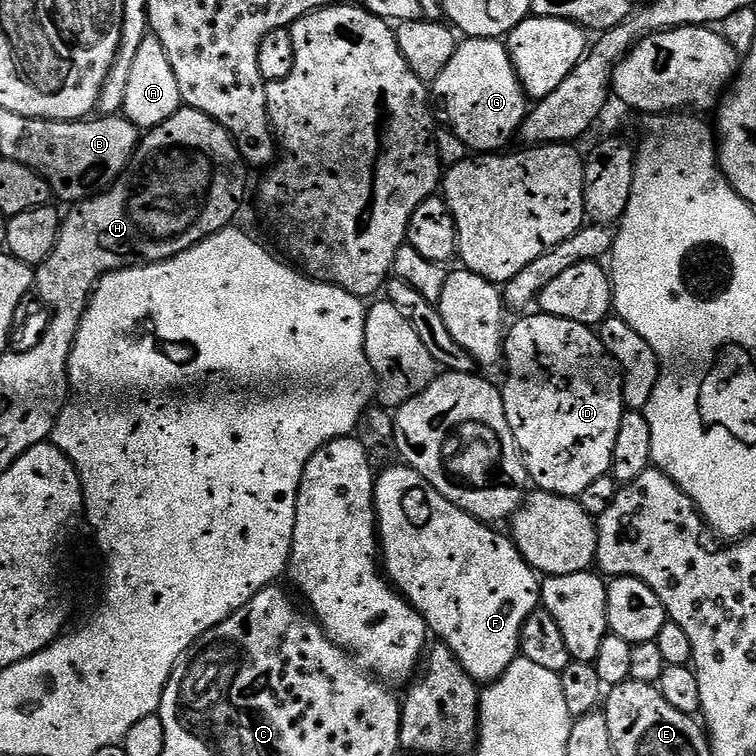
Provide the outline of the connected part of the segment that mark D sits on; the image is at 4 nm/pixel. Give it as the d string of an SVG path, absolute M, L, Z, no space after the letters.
M524 314L519 317L520 320L516 325L509 327L507 329L505 338L504 338L504 355L503 359L508 360L508 381L505 384L502 384L502 391L504 393L504 405L506 406L506 422L510 422L510 430L514 430L514 438L516 439L516 444L520 448L520 453L524 455L524 465L528 468L528 479L539 491L542 492L553 492L559 496L570 496L573 498L578 498L582 494L582 490L586 490L586 486L590 486L590 482L595 482L597 478L602 478L603 476L609 475L612 471L612 459L614 458L614 442L618 442L618 426L622 422L622 418L625 414L624 406L624 382L620 374L619 368L616 367L613 359L609 356L608 352L604 348L604 344L600 341L599 335L589 325L579 324L574 322L570 318L558 318L557 316L545 316L543 314L535 314L536 316L528 316L532 314Z

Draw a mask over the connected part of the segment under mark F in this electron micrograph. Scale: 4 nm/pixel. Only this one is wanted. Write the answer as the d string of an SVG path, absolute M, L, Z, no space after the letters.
M388 466L384 473L376 476L376 527L378 529L378 548L382 553L382 568L386 573L387 579L393 588L409 600L411 604L418 610L418 614L425 622L428 623L429 633L433 637L436 636L443 647L450 649L458 658L461 666L466 670L466 674L470 674L470 678L479 682L481 685L487 686L504 675L515 660L521 655L520 649L520 631L523 630L523 624L528 618L541 607L540 586L541 577L536 569L531 568L522 558L522 554L516 549L515 544L507 535L504 536L495 527L489 526L483 520L475 520L466 510L462 510L458 506L454 506L454 502L450 502L442 494L438 494L438 490L434 490L434 486L430 486L430 482L426 482L426 478L422 478L422 474L418 474L412 468L407 466L399 466L400 468L392 468L396 466Z

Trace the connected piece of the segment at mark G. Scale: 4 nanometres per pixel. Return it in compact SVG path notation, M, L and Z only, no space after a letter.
M500 38L461 39L446 70L431 81L430 99L435 119L458 134L476 154L496 154L507 149L530 111L530 97L520 82L507 43Z

